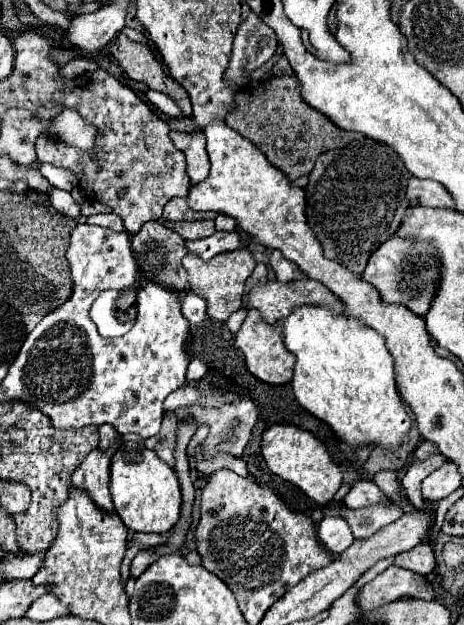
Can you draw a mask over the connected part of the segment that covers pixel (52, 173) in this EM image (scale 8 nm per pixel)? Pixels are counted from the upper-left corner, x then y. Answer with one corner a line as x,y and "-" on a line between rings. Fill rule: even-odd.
41,163
39,171
47,177
47,181
57,187
57,189
67,189
71,191
73,187
77,187
77,177
73,177
69,171
65,171
63,167
55,167
51,163

